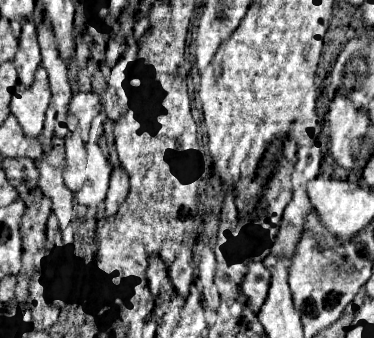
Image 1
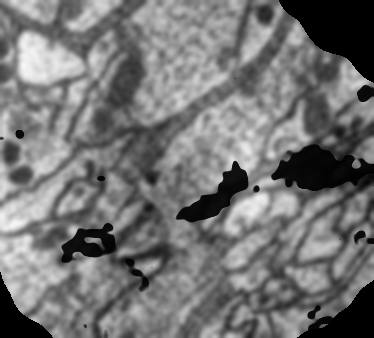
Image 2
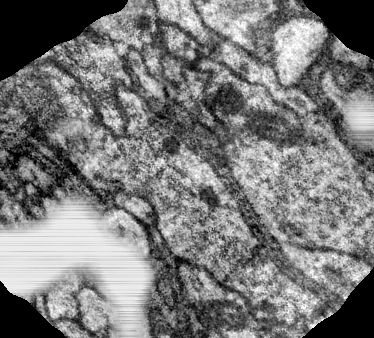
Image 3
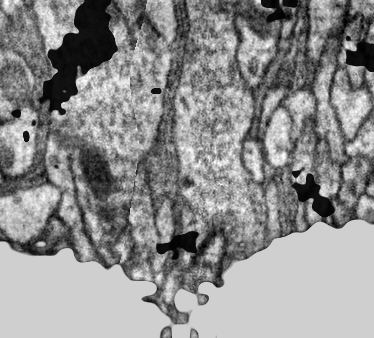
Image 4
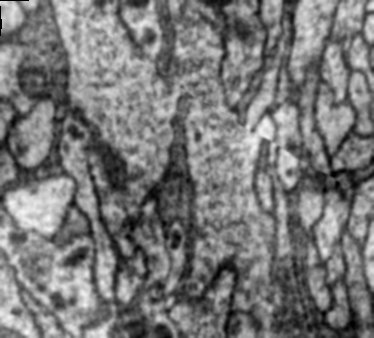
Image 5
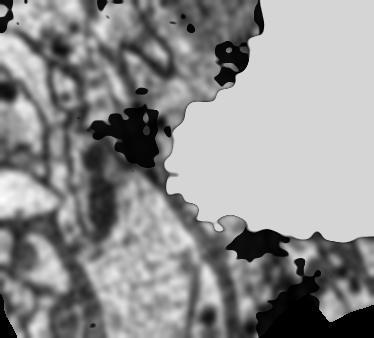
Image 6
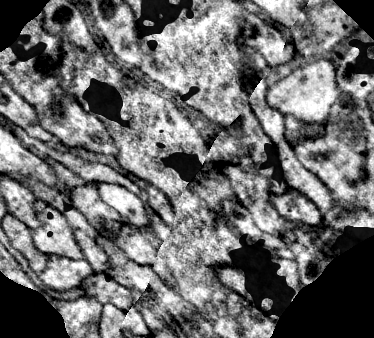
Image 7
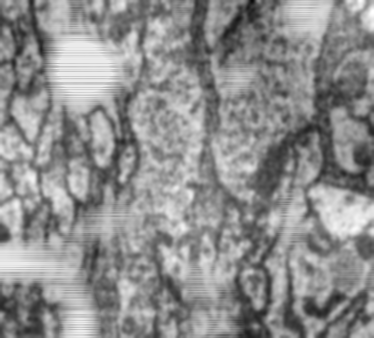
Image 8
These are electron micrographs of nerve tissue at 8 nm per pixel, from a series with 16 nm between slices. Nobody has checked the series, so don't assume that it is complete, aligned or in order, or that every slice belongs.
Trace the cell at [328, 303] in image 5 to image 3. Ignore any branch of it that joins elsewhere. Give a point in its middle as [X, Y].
[27, 170]

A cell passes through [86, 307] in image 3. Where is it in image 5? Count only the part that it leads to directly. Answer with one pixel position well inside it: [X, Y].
[334, 122]

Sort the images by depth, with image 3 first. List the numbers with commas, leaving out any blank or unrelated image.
3, 1, 6, 2, 4, 8, 7, 5

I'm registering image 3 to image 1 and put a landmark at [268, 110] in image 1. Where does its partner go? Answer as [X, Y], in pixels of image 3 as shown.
[302, 167]

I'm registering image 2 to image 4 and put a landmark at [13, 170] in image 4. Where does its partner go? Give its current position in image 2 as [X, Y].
[67, 24]

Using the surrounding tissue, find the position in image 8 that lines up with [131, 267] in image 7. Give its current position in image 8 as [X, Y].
[61, 188]

